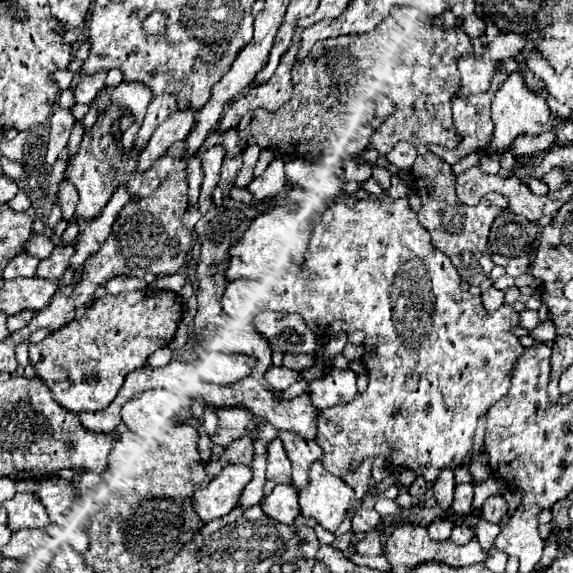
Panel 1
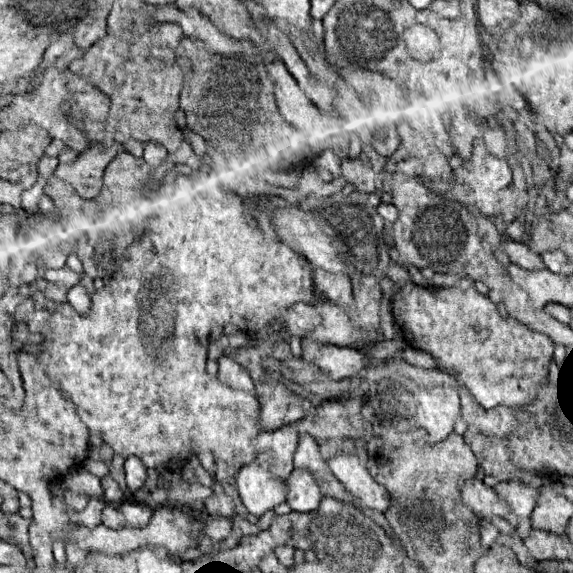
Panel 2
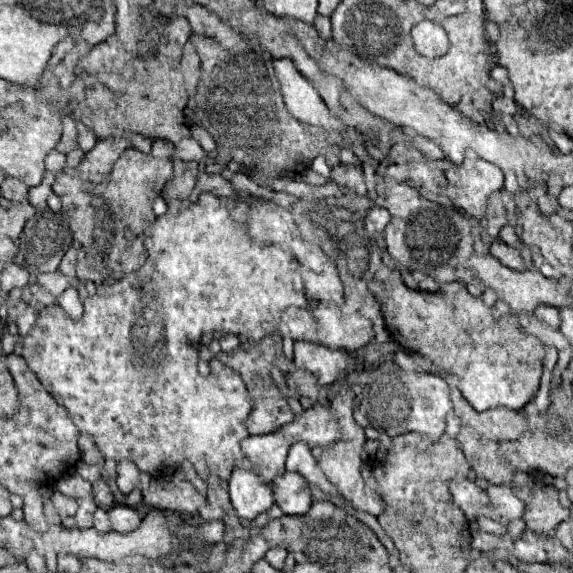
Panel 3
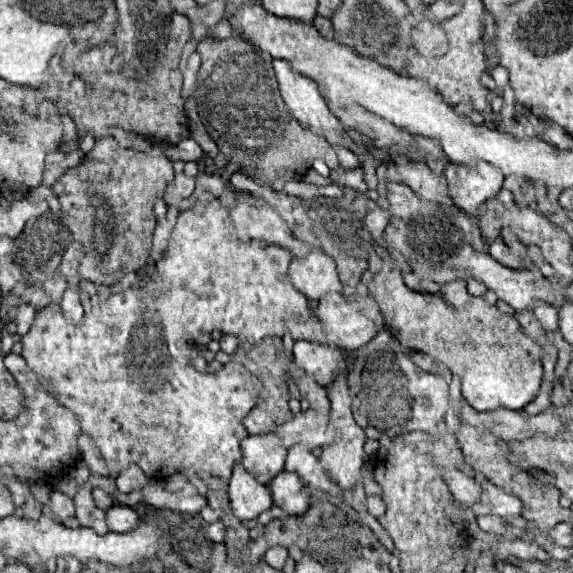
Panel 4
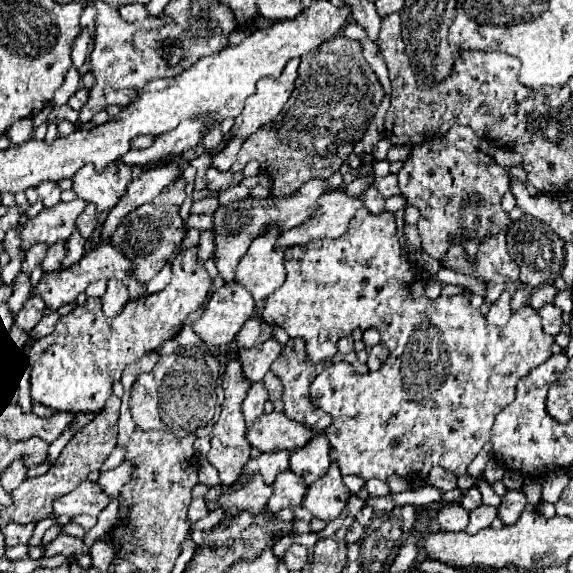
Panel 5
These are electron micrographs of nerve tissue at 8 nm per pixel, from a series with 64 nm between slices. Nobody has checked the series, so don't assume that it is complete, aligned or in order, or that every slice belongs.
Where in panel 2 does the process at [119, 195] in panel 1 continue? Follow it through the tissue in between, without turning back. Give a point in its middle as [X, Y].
[488, 232]

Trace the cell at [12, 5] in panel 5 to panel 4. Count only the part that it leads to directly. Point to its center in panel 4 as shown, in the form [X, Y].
[568, 66]

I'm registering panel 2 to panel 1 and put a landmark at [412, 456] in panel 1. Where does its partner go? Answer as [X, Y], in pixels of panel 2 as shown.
[166, 444]

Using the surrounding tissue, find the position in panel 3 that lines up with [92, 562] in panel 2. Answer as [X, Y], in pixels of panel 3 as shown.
[84, 565]

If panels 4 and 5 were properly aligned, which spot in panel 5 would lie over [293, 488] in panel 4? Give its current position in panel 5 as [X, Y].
[279, 488]

